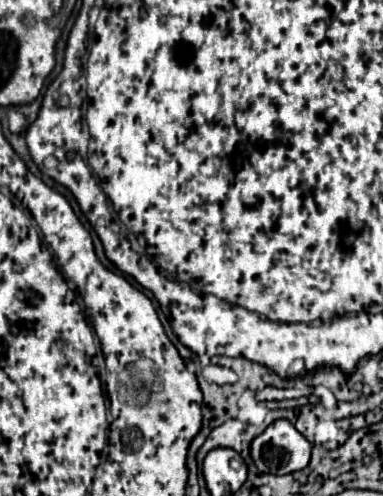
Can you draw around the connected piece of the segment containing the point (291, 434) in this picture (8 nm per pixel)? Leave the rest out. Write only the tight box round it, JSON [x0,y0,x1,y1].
[250,420,312,474]

